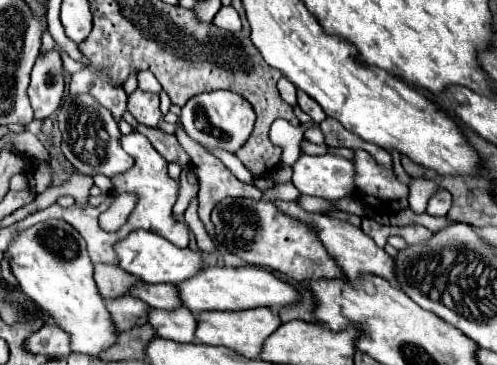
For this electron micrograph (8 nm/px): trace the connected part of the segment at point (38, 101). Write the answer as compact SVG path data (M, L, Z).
M52 50L50 54L38 56L32 70L32 82L28 88L34 118L44 120L52 116L60 106L62 92L64 92L64 76L62 76L60 54Z

